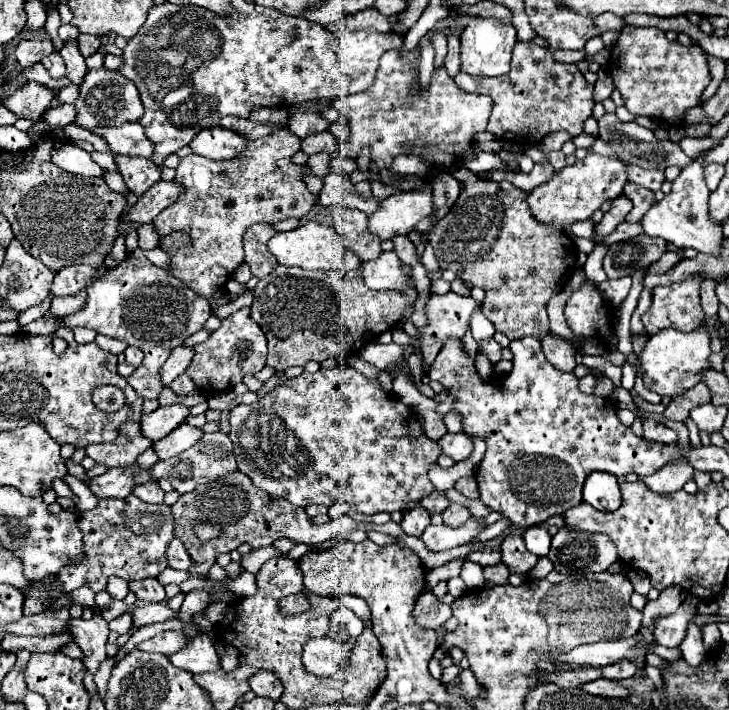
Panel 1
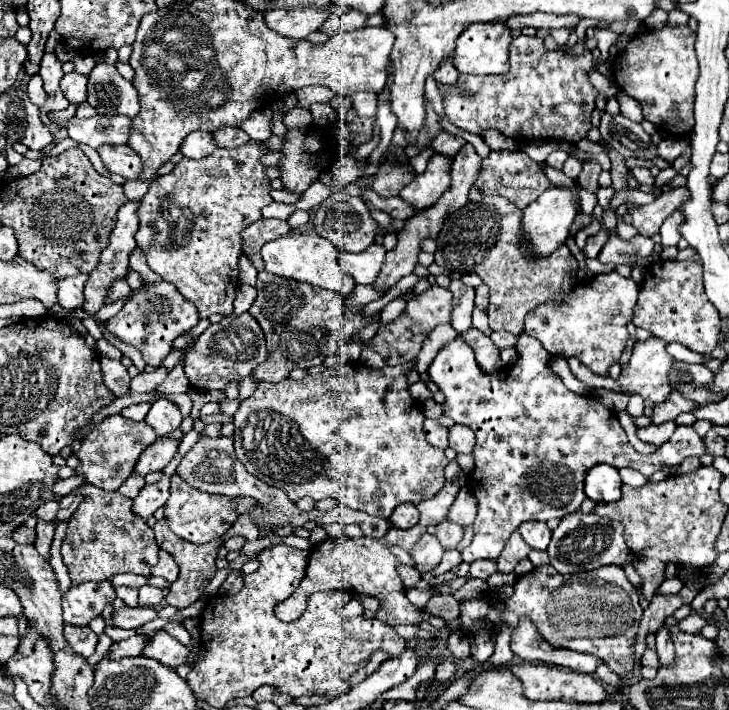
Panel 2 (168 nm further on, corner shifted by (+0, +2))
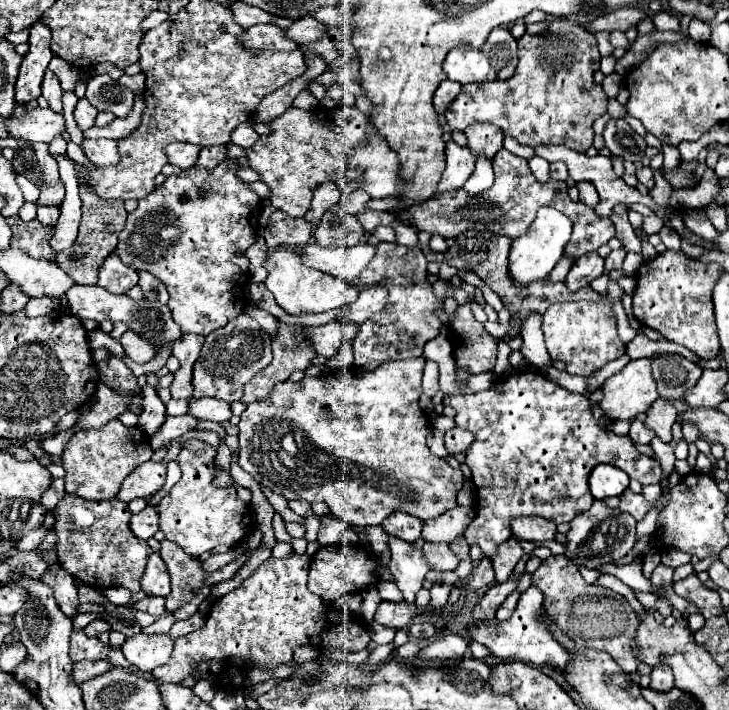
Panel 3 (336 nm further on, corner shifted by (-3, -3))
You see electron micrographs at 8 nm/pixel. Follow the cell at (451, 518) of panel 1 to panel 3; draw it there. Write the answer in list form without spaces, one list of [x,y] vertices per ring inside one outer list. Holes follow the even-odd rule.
[[[426,542],[422,552],[424,552],[432,570],[456,570],[458,568],[460,560],[450,550],[450,544],[430,544],[430,542]]]

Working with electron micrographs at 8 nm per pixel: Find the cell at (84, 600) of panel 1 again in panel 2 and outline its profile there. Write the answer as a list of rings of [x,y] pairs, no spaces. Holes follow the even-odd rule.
[[[87,581],[81,585],[71,585],[63,595],[63,619],[71,625],[87,625],[93,617],[101,615],[103,607],[115,599],[115,589],[109,581]]]

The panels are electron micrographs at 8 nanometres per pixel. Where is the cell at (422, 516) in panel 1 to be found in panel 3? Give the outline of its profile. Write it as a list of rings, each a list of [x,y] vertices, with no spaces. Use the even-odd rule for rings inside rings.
[[[394,512],[390,514],[384,522],[382,528],[386,532],[390,532],[392,536],[406,540],[406,542],[416,542],[420,538],[420,530],[422,530],[422,520],[418,520],[416,516],[408,516],[406,512]]]

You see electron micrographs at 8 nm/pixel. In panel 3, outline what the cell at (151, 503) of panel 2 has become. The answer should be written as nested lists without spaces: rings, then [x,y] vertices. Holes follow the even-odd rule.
[[[148,504],[142,512],[132,516],[130,528],[142,540],[152,538],[156,534],[156,530],[158,530],[158,510],[152,504]]]

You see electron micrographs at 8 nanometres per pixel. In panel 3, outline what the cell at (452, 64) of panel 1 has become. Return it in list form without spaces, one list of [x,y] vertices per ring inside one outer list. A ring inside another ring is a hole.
[[[444,80],[440,86],[438,86],[438,90],[436,90],[436,94],[434,94],[434,108],[436,108],[436,112],[444,112],[448,106],[450,106],[450,102],[456,98],[456,94],[460,92],[460,84],[458,82],[452,82],[452,80]]]

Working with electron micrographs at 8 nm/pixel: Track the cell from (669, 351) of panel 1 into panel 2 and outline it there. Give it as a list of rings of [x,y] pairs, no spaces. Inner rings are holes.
[[[649,337],[647,341],[637,341],[627,367],[617,377],[619,389],[625,395],[641,395],[659,403],[673,391],[667,383],[671,363],[673,357],[667,353],[663,339]]]

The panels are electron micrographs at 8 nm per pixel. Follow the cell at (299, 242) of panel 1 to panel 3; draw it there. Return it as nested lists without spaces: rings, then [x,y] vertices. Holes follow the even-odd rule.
[[[274,250],[266,258],[266,270],[268,278],[264,280],[264,286],[274,294],[276,302],[288,312],[288,314],[318,314],[334,308],[342,308],[346,304],[352,304],[358,298],[358,290],[354,286],[348,286],[346,282],[326,276],[324,272],[318,272],[314,268],[306,268],[302,264],[302,254],[292,250]]]

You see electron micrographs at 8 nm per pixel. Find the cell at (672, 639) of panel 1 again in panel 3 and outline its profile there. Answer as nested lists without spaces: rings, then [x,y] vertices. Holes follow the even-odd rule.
[[[664,660],[654,666],[650,678],[652,678],[650,688],[658,690],[658,692],[666,692],[666,690],[670,690],[674,686],[674,674],[670,672],[670,666]]]

